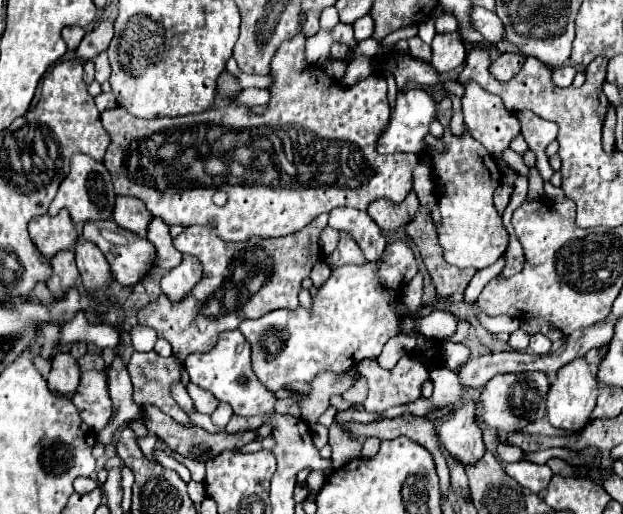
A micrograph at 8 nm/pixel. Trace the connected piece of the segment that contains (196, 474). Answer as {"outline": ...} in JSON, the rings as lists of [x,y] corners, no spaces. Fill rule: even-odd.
{"outline":[[[180,458],[180,462],[190,470],[192,480],[196,480],[196,482],[202,482],[202,480],[204,480],[204,464],[202,464],[202,462],[188,460],[188,458]]]}

